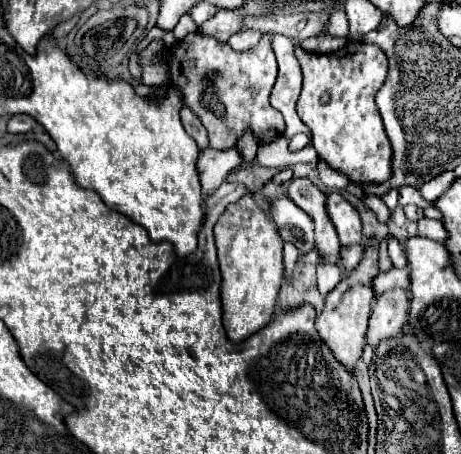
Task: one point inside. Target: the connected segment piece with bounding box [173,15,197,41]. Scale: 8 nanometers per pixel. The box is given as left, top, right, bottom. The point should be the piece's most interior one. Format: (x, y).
(186, 25)

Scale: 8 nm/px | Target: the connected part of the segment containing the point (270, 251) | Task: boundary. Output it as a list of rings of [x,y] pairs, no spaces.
[[[247,191],[237,203],[225,207],[213,227],[213,235],[223,277],[225,329],[229,339],[237,343],[257,333],[275,315],[277,293],[283,283],[283,241],[271,215],[257,205],[253,191]]]

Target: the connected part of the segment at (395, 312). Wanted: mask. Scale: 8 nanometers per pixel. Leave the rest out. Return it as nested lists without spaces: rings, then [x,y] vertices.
[[[389,289],[383,291],[373,305],[373,313],[369,319],[367,341],[377,347],[381,339],[401,337],[401,329],[405,325],[409,301],[405,289]]]

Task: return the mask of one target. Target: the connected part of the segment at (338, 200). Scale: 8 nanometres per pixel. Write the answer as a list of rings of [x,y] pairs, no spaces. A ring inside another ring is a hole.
[[[333,191],[327,201],[327,213],[337,229],[341,245],[349,243],[361,243],[363,231],[361,231],[361,217],[359,211],[341,195],[341,191]]]

